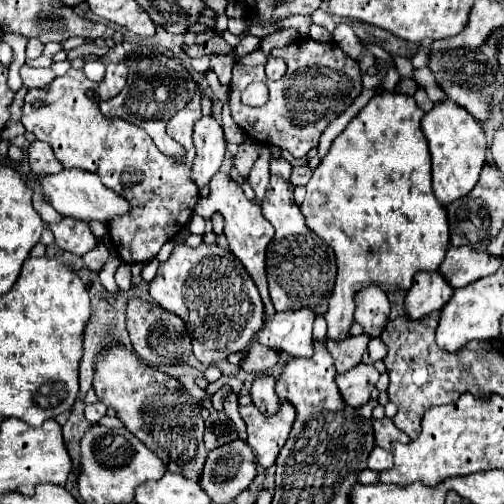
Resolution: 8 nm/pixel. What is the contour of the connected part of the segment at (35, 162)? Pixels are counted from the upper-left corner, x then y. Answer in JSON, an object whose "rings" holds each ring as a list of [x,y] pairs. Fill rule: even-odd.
{"rings":[[[33,141],[27,149],[27,159],[33,169],[33,173],[59,173],[63,167],[61,163],[53,157],[53,151],[49,145],[41,141]]]}

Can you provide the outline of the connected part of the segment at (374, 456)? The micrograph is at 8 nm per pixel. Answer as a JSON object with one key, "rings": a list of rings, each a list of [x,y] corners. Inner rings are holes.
{"rings":[[[381,447],[373,449],[373,453],[369,455],[369,469],[381,473],[381,471],[387,471],[393,467],[393,455]]]}

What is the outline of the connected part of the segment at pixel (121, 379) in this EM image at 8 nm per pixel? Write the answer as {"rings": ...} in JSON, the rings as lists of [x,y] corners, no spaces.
{"rings":[[[115,347],[97,361],[93,389],[99,401],[117,411],[117,417],[123,421],[125,429],[129,429],[157,457],[161,457],[167,471],[181,473],[183,477],[199,483],[207,459],[203,447],[205,423],[199,413],[199,403],[179,385],[175,377],[147,367],[137,361],[137,357]]]}

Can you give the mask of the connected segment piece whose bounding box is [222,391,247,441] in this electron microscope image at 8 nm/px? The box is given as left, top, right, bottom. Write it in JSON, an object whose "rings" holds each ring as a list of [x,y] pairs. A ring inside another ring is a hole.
{"rings":[[[232,391],[228,393],[223,399],[224,412],[229,415],[229,419],[233,419],[233,424],[237,427],[238,438],[247,440],[246,425],[239,413],[238,396]]]}

